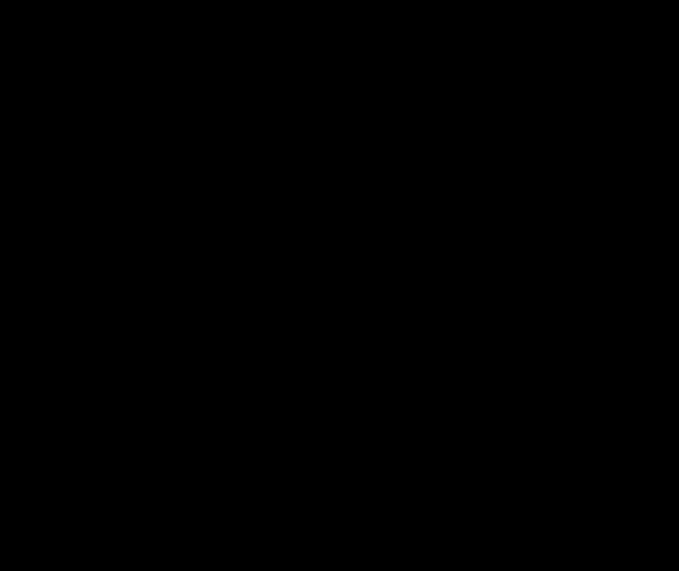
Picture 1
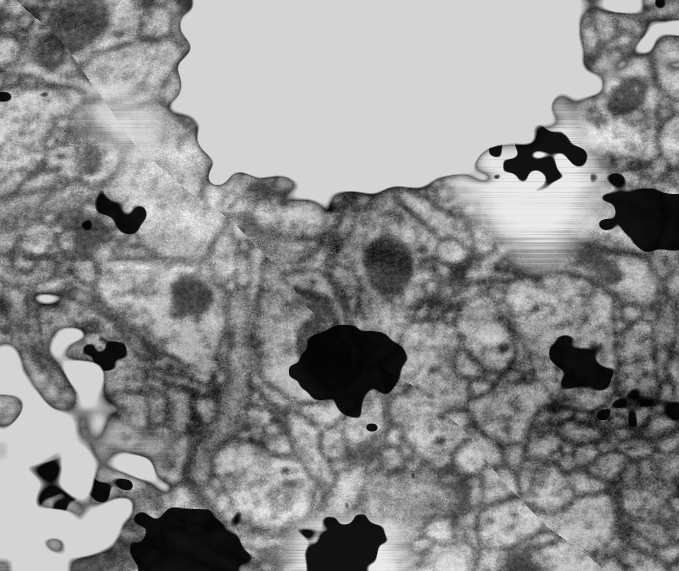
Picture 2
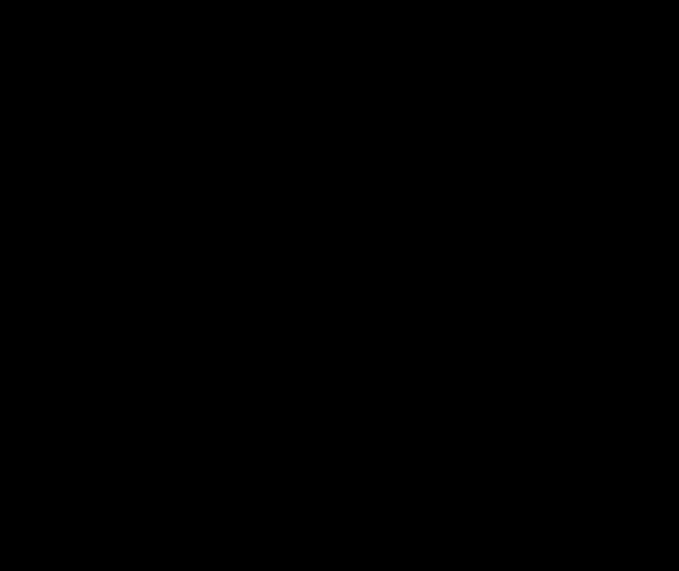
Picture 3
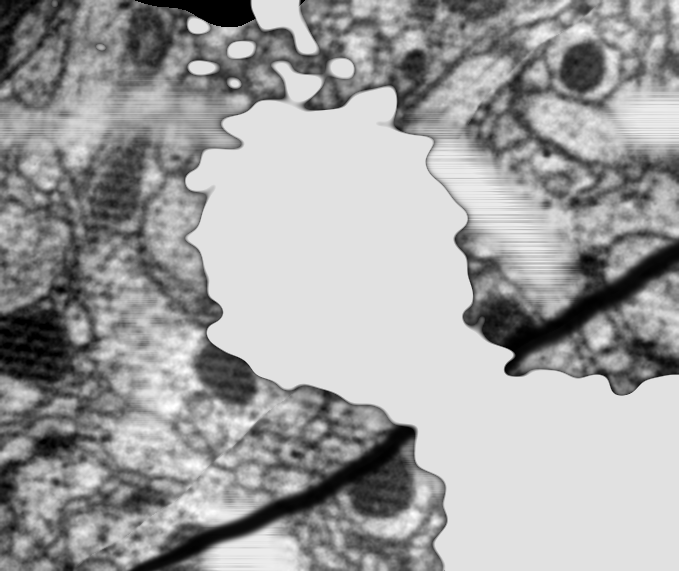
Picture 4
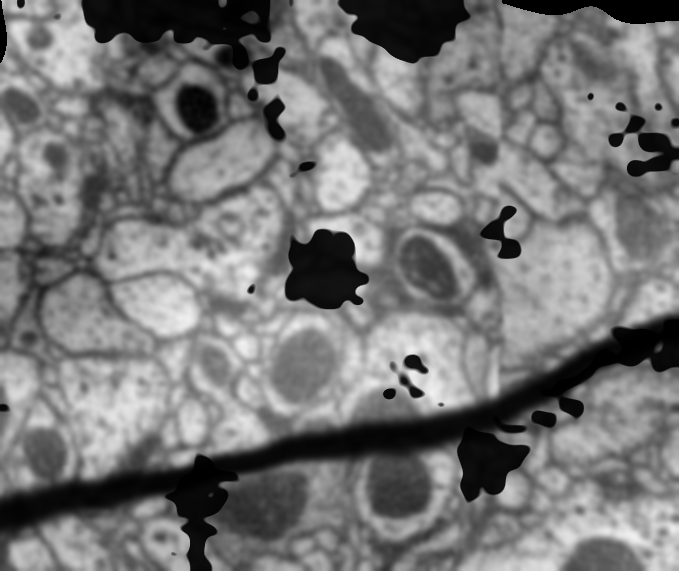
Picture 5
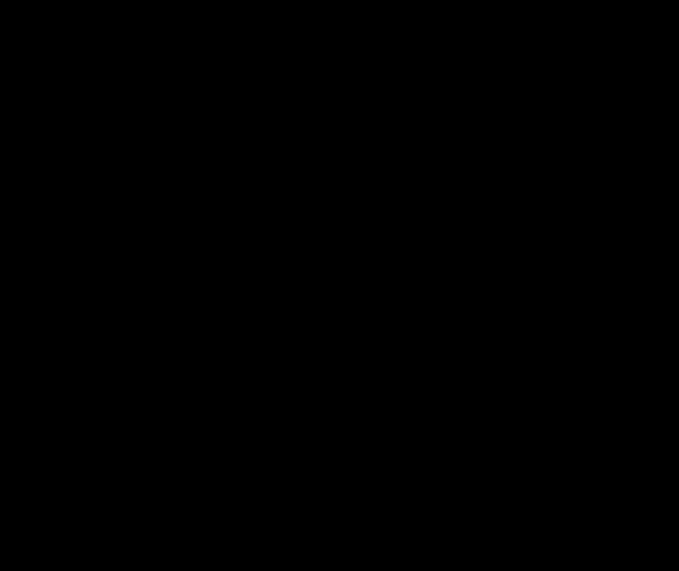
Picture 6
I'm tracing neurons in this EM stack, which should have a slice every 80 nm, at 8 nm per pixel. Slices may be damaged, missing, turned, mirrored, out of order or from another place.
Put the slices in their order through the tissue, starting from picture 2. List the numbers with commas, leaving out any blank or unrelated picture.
2, 5, 4

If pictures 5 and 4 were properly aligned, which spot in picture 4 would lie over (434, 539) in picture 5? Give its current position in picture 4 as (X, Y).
(352, 540)

